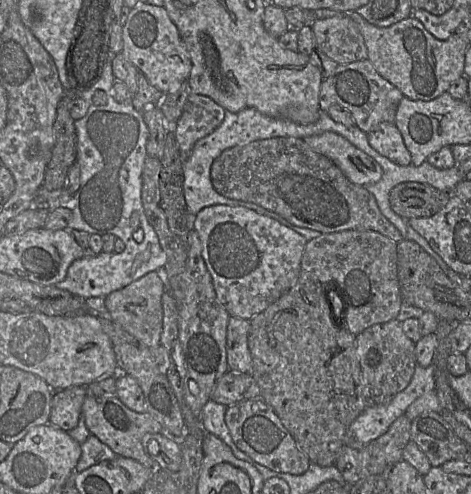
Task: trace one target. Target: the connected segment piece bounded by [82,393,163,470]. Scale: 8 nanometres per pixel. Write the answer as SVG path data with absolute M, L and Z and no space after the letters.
M88 394L82 405L82 415L90 433L110 447L118 456L137 460L153 470L158 466L145 453L142 438L146 433L162 433L161 424L148 412L136 412L128 408L115 394L114 396L95 396Z

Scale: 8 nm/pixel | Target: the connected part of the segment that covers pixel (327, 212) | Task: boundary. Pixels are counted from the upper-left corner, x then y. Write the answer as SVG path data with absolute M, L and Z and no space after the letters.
M272 137L226 149L213 161L210 178L222 196L255 203L296 226L321 233L373 230L396 243L403 240L380 211L374 195L365 186L351 182L328 157L311 149L302 138Z

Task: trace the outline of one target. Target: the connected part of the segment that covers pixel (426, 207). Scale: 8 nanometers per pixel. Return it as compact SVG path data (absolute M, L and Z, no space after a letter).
M402 182L390 191L389 202L396 214L409 220L434 215L447 205L452 194L426 183Z

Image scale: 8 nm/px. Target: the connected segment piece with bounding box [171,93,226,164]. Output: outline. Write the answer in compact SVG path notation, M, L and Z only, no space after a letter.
M190 93L183 113L171 130L176 136L183 161L195 143L220 126L226 110L208 96Z

